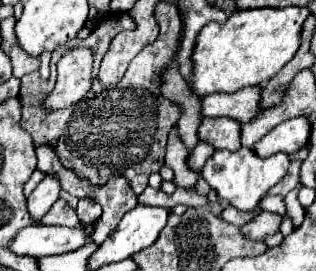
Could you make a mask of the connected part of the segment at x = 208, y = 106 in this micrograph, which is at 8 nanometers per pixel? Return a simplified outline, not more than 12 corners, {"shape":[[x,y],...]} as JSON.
{"shape":[[258,92],[204,96],[202,114],[244,124],[262,112]]}

